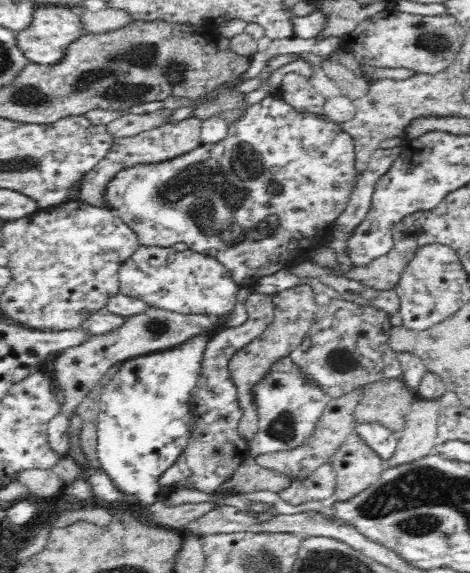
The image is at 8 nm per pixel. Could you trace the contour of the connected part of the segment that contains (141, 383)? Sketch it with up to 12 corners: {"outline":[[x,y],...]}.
{"outline":[[216,332],[120,363],[95,405],[100,467],[143,505],[194,425]]}

